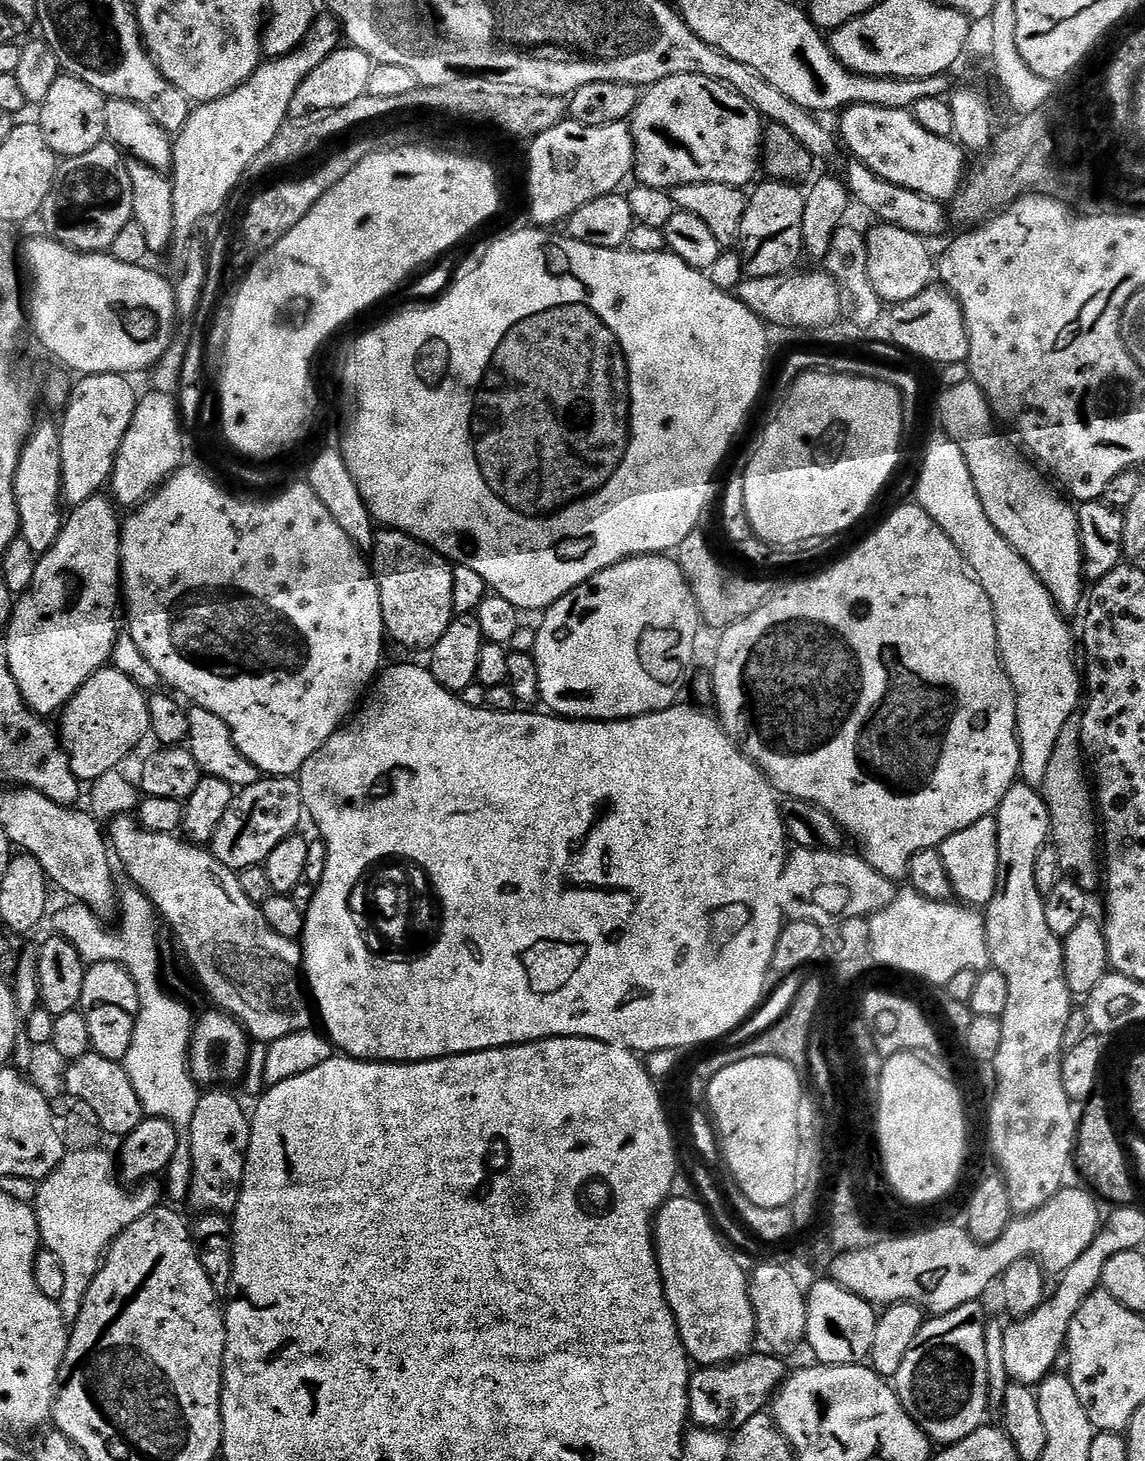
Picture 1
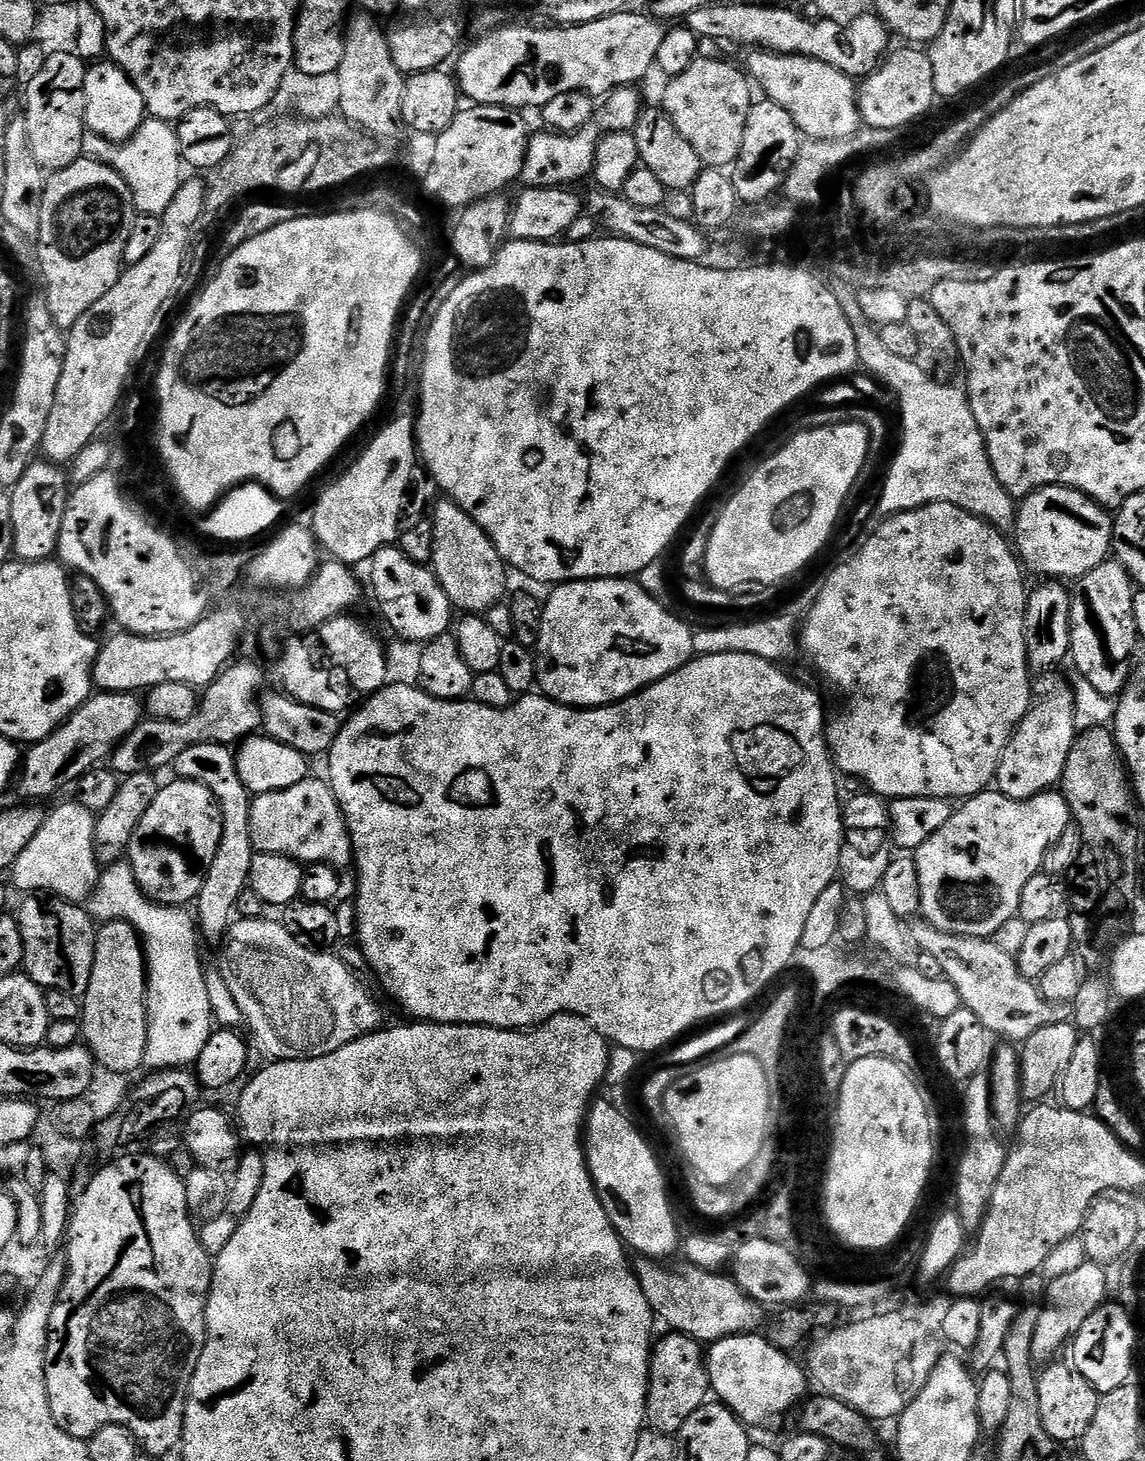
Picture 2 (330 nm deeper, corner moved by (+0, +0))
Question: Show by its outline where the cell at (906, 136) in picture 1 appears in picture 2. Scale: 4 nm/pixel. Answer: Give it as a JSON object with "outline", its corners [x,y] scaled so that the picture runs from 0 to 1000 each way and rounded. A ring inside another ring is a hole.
{"outline":[[[657,34],[652,49],[661,58],[667,60],[666,65],[679,70],[683,75],[693,81],[700,91],[707,97],[742,94],[753,87],[749,57],[745,53],[721,42],[703,38],[686,38],[684,36]]]}

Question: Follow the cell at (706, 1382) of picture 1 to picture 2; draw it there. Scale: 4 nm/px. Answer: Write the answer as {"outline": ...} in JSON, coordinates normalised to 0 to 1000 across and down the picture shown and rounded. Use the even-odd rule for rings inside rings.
{"outline":[[[584,911],[572,918],[569,923],[569,938],[566,941],[565,974],[572,979],[583,982],[593,981],[594,977],[619,958],[618,934],[612,918]]]}

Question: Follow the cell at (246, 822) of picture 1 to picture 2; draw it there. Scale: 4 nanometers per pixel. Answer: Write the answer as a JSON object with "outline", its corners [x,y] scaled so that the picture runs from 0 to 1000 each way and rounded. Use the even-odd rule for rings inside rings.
{"outline":[[[270,533],[260,535],[260,538],[253,538],[250,541],[233,542],[228,545],[220,545],[218,552],[218,576],[224,583],[235,583],[236,585],[246,585],[254,589],[261,589],[263,592],[287,591],[294,595],[308,591],[307,574],[304,570],[304,566],[300,562],[299,554],[295,552],[295,546],[292,543],[289,537],[286,533]]]}

